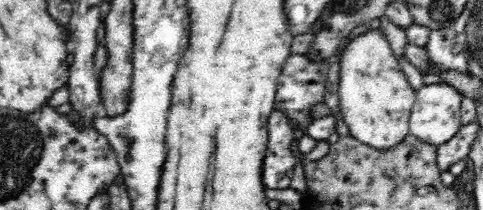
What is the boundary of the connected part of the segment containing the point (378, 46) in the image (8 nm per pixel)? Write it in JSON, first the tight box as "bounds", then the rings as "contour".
{"bounds":[339,27,416,149],"contour":[[[379,27],[369,28],[345,46],[339,56],[340,110],[353,139],[375,149],[395,147],[408,136],[408,120],[416,91],[392,53],[386,34]]]}

